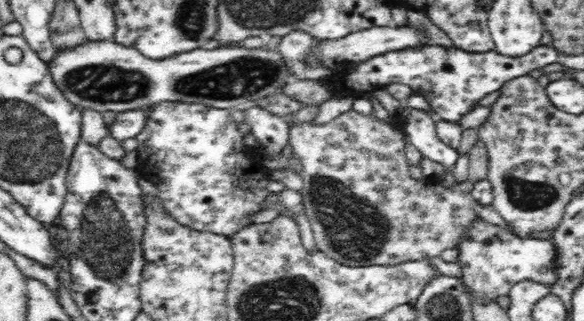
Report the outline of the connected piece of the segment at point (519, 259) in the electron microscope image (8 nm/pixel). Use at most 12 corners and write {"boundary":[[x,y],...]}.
{"boundary":[[479,217],[460,238],[462,284],[488,302],[556,284],[552,237]]}

